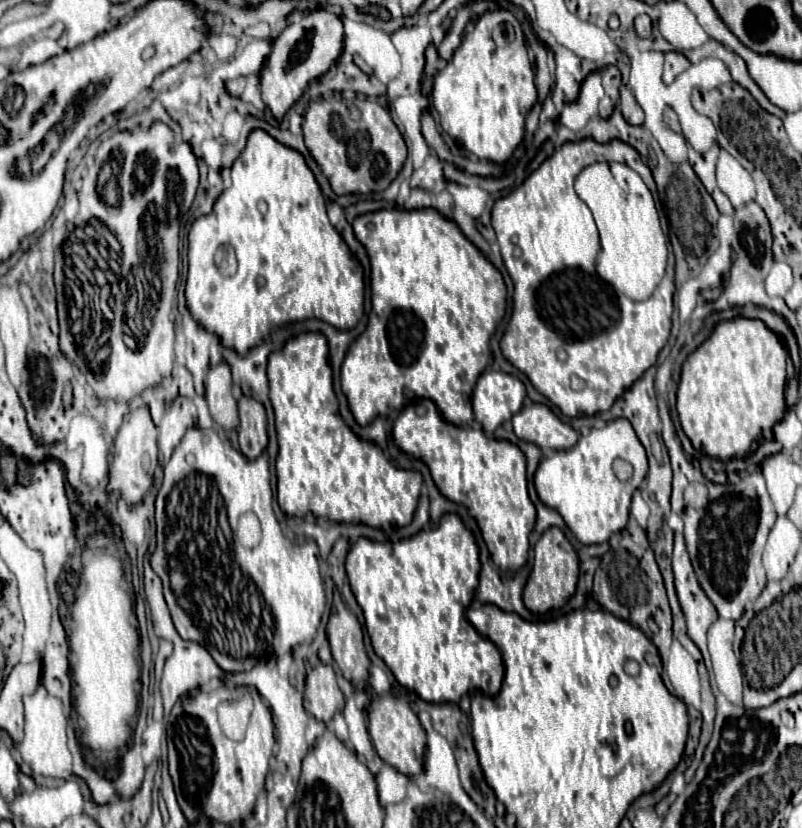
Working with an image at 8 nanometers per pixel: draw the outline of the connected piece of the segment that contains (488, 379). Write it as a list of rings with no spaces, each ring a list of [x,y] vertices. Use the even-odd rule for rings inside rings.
[[[502,371],[482,373],[472,395],[474,419],[484,427],[486,435],[492,435],[500,423],[522,409],[524,395],[524,383],[518,377]]]

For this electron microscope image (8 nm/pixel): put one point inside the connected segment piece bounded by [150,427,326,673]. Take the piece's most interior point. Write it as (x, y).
(207, 485)

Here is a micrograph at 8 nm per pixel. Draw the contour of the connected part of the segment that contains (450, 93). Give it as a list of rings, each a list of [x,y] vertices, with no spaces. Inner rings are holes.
[[[486,11],[472,33],[468,33],[462,45],[454,51],[452,59],[440,69],[434,77],[432,103],[440,113],[442,129],[458,141],[466,151],[474,153],[480,159],[488,159],[494,163],[506,163],[514,149],[520,145],[524,137],[524,119],[526,113],[536,103],[536,87],[534,87],[534,69],[528,59],[524,47],[522,27],[510,11]]]

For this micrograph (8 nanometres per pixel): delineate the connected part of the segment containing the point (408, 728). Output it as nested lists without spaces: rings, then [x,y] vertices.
[[[394,695],[374,697],[368,707],[368,731],[380,759],[404,775],[418,775],[424,769],[426,731],[406,701]]]

